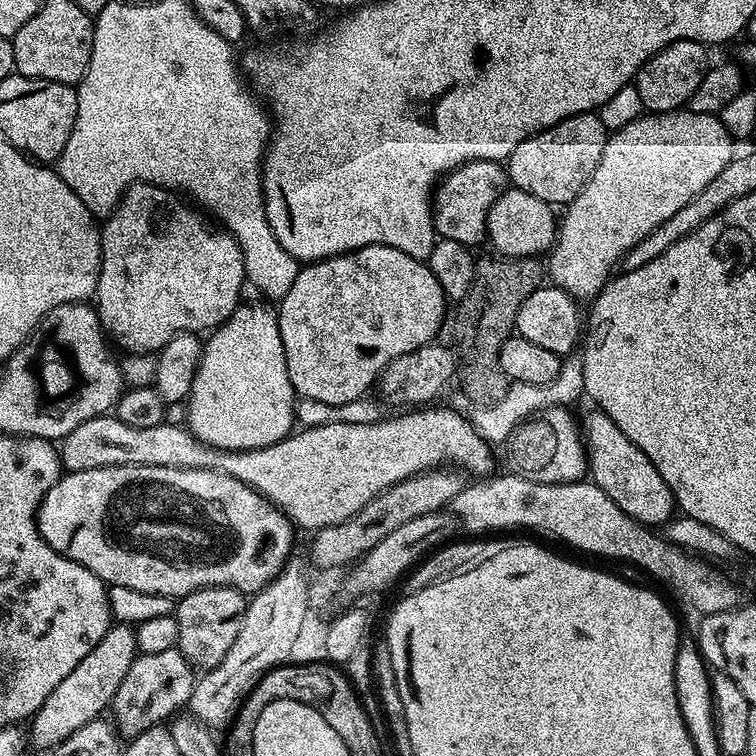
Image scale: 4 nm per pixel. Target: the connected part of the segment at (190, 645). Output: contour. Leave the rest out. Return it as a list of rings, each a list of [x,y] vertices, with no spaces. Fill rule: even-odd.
[[[214,586],[199,588],[190,594],[179,597],[174,608],[177,622],[177,642],[175,647],[186,658],[186,662],[194,670],[201,673],[214,670],[222,658],[234,646],[234,638],[238,638],[238,630],[242,630],[244,611],[248,608],[249,597],[236,588]]]

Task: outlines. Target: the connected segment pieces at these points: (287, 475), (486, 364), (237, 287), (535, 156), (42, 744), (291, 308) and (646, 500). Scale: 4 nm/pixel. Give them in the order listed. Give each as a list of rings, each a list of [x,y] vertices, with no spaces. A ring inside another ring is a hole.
[[[436,406],[408,410],[405,411],[408,412],[405,416],[392,416],[389,420],[381,418],[373,424],[334,422],[313,428],[301,427],[295,434],[289,434],[277,444],[245,452],[217,451],[200,441],[184,426],[168,425],[163,422],[145,429],[135,429],[134,426],[124,424],[115,414],[105,414],[82,422],[82,426],[74,426],[74,430],[70,430],[70,434],[66,434],[64,439],[59,441],[58,451],[60,463],[68,472],[85,472],[106,466],[215,468],[218,472],[225,472],[238,478],[238,482],[268,497],[268,501],[280,509],[297,529],[317,530],[334,526],[350,518],[380,492],[420,472],[455,466],[465,473],[473,472],[473,477],[484,478],[493,471],[491,452],[493,449],[489,442],[480,436],[473,421],[452,408],[432,407]]]
[[[506,256],[496,260],[480,260],[476,265],[472,289],[465,300],[459,301],[460,313],[456,316],[456,332],[460,335],[460,352],[458,348],[458,384],[464,387],[464,396],[476,408],[493,406],[505,397],[510,383],[507,374],[502,370],[500,355],[502,346],[508,337],[513,335],[516,326],[516,315],[520,304],[534,294],[546,280],[546,268],[534,256]]]
[[[132,184],[124,192],[124,199],[116,208],[111,216],[103,221],[102,231],[100,233],[100,249],[102,250],[102,258],[100,259],[100,277],[98,278],[98,286],[96,287],[96,296],[100,304],[95,305],[97,314],[100,316],[100,324],[103,326],[105,333],[113,341],[116,340],[125,349],[125,353],[159,353],[160,349],[165,348],[175,336],[181,336],[183,332],[191,332],[193,334],[203,333],[203,328],[207,330],[215,330],[220,325],[227,322],[234,314],[237,307],[242,303],[240,291],[246,288],[246,277],[244,274],[244,259],[242,258],[242,250],[238,246],[238,242],[233,238],[231,232],[223,227],[215,226],[211,228],[198,213],[197,209],[191,203],[183,204],[179,200],[181,197],[175,191],[167,188],[159,188],[156,184]]]
[[[583,112],[577,116],[567,116],[562,122],[526,138],[526,142],[518,142],[506,161],[506,171],[511,187],[521,188],[526,194],[534,194],[534,198],[542,198],[542,202],[553,206],[567,206],[578,193],[590,182],[590,174],[598,170],[598,162],[602,162],[602,150],[606,150],[609,131],[605,128],[596,112]]]
[[[113,623],[102,642],[98,642],[98,646],[94,646],[94,650],[90,650],[90,654],[86,654],[86,658],[82,658],[82,662],[78,662],[78,666],[74,666],[74,670],[70,670],[70,674],[66,674],[66,678],[62,678],[58,686],[54,686],[50,698],[42,702],[30,721],[30,744],[32,740],[37,750],[53,748],[70,738],[74,730],[82,730],[86,722],[101,719],[105,715],[104,711],[109,711],[118,686],[122,686],[126,670],[130,670],[137,655],[135,631],[127,624]]]
[[[371,244],[357,252],[305,263],[298,278],[294,278],[294,286],[290,286],[278,302],[286,366],[295,395],[331,406],[363,397],[367,388],[379,381],[391,360],[433,343],[439,337],[436,335],[444,320],[444,304],[446,297],[442,286],[427,263],[415,260],[411,252],[403,252],[395,246]]]
[[[591,410],[582,416],[582,435],[588,454],[588,472],[591,483],[596,484],[621,510],[637,523],[647,526],[663,526],[674,516],[674,501],[670,486],[662,482],[662,474],[654,470],[654,462],[614,426],[608,415]]]

